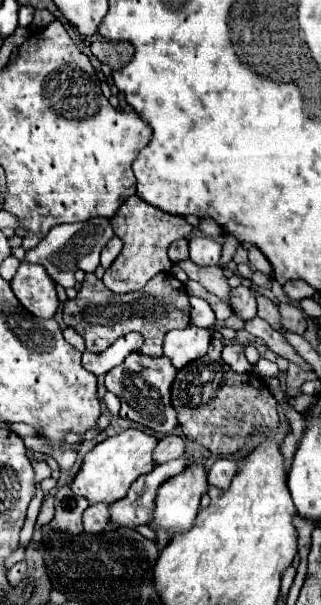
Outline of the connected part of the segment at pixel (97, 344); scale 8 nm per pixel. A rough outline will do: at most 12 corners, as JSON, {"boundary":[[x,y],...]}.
{"boundary":[[95,273],[65,301],[63,321],[101,353],[139,331],[157,357],[165,333],[189,325],[171,273],[117,295]]}

